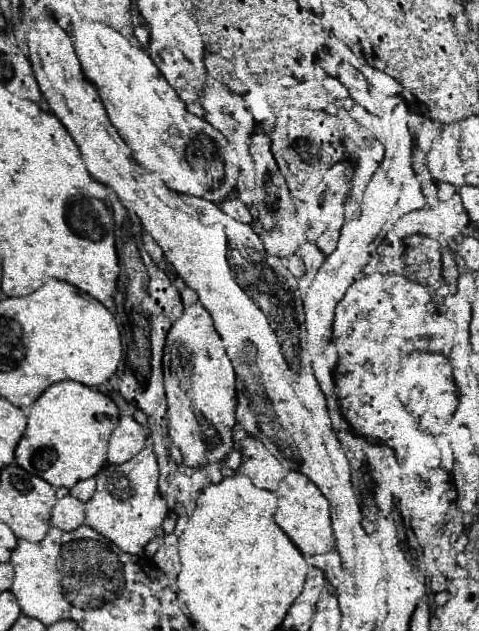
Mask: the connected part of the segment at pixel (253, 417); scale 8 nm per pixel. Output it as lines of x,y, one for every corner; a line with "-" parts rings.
50,18
34,20
28,28
26,42
28,42
28,52
30,52
30,62
34,68
36,82
46,102
50,104
54,116
58,112
56,118
62,122
62,126
78,146
86,170
98,182
108,184
118,196
118,200
122,202
122,206
132,210
138,216
146,232
158,242
164,256
176,268
180,278
198,294
198,302
210,312
214,320
214,328
222,338
236,372
236,420
248,434
252,434
262,442
262,446
280,462
284,472
288,470
302,472
310,482
316,484
320,494
324,494
324,498
328,500
330,516
332,516
332,532
334,532
334,548
338,550
346,570
346,578
338,590
344,594
354,594
368,602
376,602
378,608
378,596
382,592
382,578
384,578
382,566
390,558
396,540
378,540
379,545
376,550
376,546
372,544
372,540
362,528
362,514
358,510
352,482
350,482
350,466
346,456
338,448
336,436
330,432
330,420
326,416
326,398
318,388
318,382
312,374
312,362
308,362
308,352
304,350
304,338
306,338
304,304
302,304
304,298
298,292
296,278
286,268
284,258
266,254
260,242
260,234
256,234
256,230
250,224
240,224
228,214
224,214
220,204
210,202
206,198
176,194
168,190
164,182
156,178
156,174
148,174
148,170
132,162
128,144
120,138
118,130
108,120
104,104
96,94
96,88
82,76
80,62
72,46
72,36
64,26
60,26

